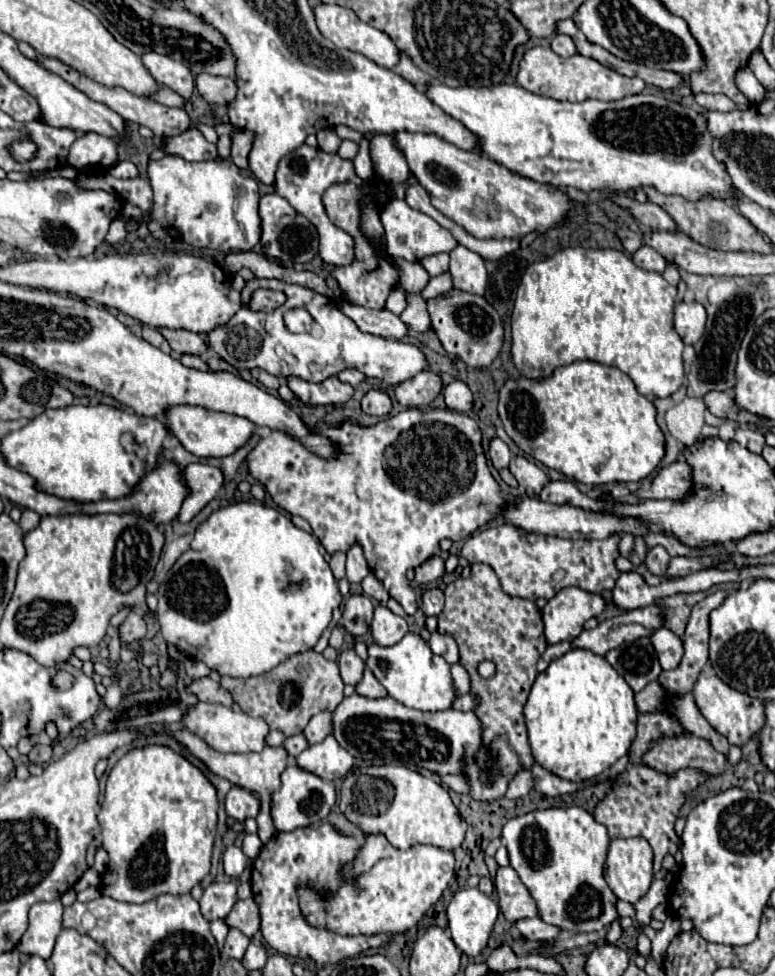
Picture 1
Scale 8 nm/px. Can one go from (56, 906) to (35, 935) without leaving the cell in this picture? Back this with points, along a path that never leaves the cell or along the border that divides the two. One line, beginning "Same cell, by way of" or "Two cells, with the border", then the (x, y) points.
Same cell, by way of (47, 921)

